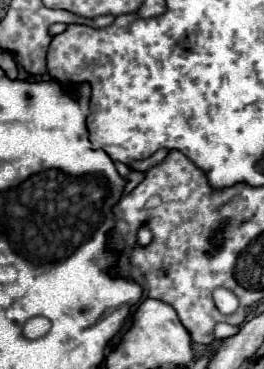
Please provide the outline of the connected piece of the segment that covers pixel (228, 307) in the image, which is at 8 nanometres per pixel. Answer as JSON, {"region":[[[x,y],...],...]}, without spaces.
{"region":[[[216,288],[214,290],[214,302],[216,302],[216,308],[222,314],[234,314],[236,308],[238,308],[238,298],[234,296],[234,292],[230,292],[226,288]]]}

